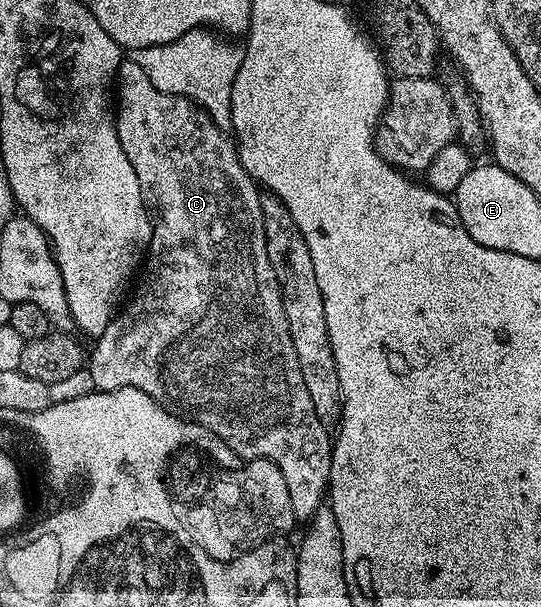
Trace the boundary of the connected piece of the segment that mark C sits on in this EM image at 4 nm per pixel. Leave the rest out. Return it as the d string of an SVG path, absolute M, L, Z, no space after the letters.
M125 57L121 60L121 65L117 69L117 77L115 80L115 122L117 124L117 132L119 133L119 145L123 145L123 153L127 153L127 161L131 161L131 169L135 169L135 177L139 177L139 185L141 186L141 194L145 196L145 201L150 212L155 213L152 220L153 236L149 242L149 250L143 259L143 266L139 271L139 278L136 280L135 286L132 288L131 294L128 296L127 302L124 304L123 310L115 316L111 321L111 325L107 325L107 329L102 335L96 336L93 347L93 355L88 356L87 369L93 378L93 386L98 391L114 391L115 389L123 389L124 387L134 387L143 393L147 393L152 399L156 399L158 403L172 404L185 411L193 412L197 419L206 423L209 427L213 427L219 435L224 435L237 451L245 452L245 455L261 455L272 456L275 465L279 465L279 469L283 473L283 481L287 481L287 493L291 493L291 502L297 509L298 515L308 515L312 519L314 513L323 506L327 499L329 489L329 470L331 469L331 446L330 432L319 421L319 417L315 413L315 405L311 401L311 396L307 393L307 385L303 385L303 373L299 373L299 361L295 357L295 345L291 345L291 329L287 329L287 313L283 313L283 301L279 293L279 281L275 277L275 269L271 269L271 261L267 257L267 245L265 244L265 234L263 233L263 213L261 212L262 192L259 190L258 184L254 183L253 178L243 169L243 165L237 160L236 146L231 142L230 136L219 130L211 121L211 117L196 103L190 99L184 99L178 95L171 93L163 93L159 89L155 89L155 85L151 85L151 81L147 81L147 73L143 73L143 69L139 69L139 65L135 65L132 57Z

